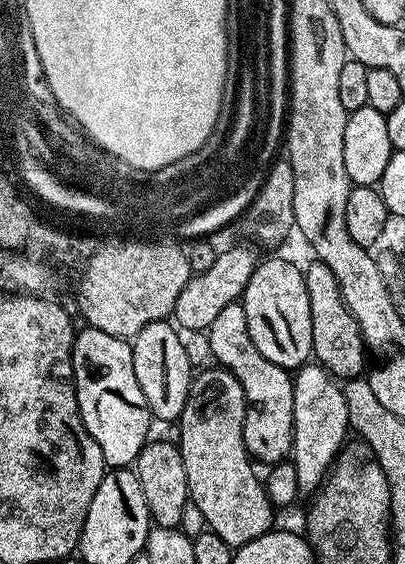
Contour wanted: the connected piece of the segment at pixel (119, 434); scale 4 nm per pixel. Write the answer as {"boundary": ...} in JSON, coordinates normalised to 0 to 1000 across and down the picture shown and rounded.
{"boundary":[[[222,578],[198,580],[185,590],[185,605],[175,615],[175,665],[205,754],[235,778],[240,791],[249,791],[257,824],[274,833],[331,824],[356,787],[365,785],[363,764],[370,762],[373,752],[378,754],[378,739],[358,713],[358,699],[348,699],[348,684],[338,684],[338,663],[328,663],[323,610],[306,598],[259,592],[259,585]]]}

